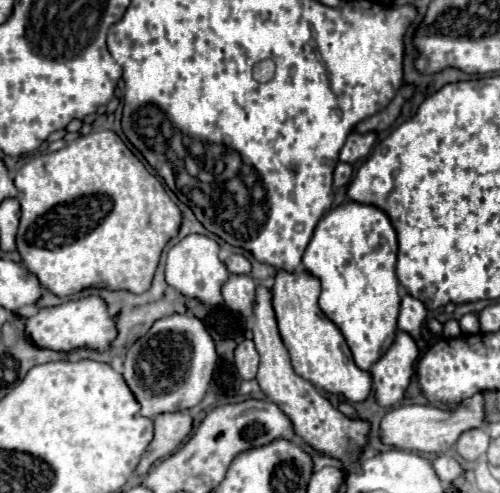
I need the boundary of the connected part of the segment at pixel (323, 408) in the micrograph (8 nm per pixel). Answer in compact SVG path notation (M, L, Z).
M258 288L256 296L256 306L254 306L254 318L252 318L252 332L254 332L254 344L260 354L260 370L258 370L258 384L266 392L266 396L276 402L292 420L296 434L312 446L316 452L326 454L330 458L336 458L342 462L346 438L350 436L356 440L360 446L368 446L368 434L370 434L370 422L364 418L348 418L344 416L338 408L330 404L326 396L322 396L316 386L302 376L298 376L292 368L290 354L278 334L272 302L270 302L270 290L268 288Z

